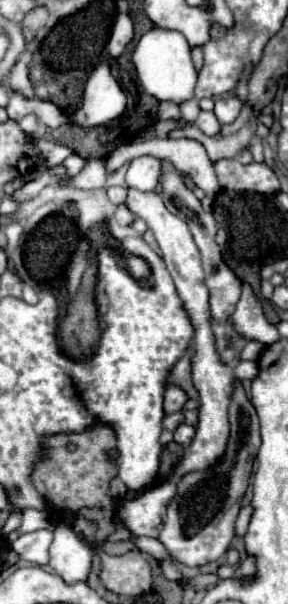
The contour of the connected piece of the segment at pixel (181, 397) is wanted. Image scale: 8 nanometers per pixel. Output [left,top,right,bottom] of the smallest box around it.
[163,385,187,415]

